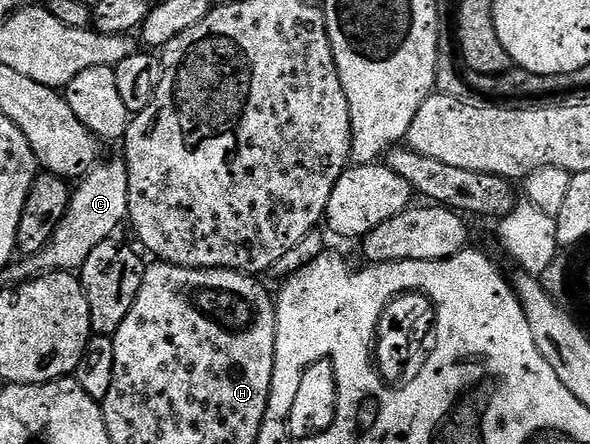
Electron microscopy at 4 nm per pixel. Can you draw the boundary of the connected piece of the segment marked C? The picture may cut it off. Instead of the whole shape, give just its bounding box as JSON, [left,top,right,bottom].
[20,163,128,281]

